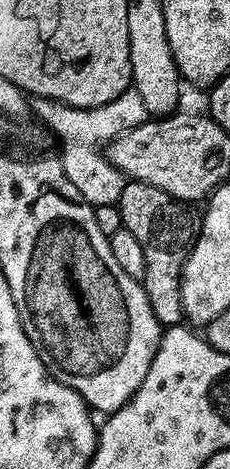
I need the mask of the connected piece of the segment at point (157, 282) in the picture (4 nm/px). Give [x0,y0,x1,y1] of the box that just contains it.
[116,180,200,327]

